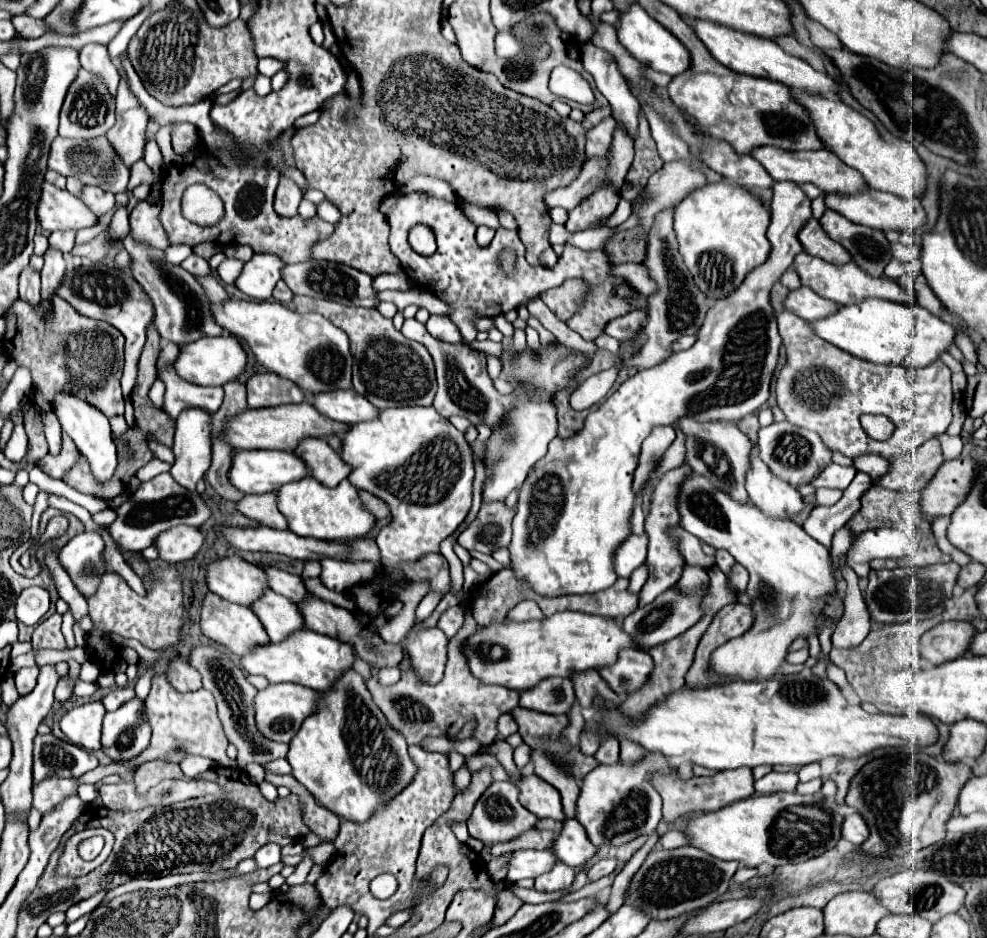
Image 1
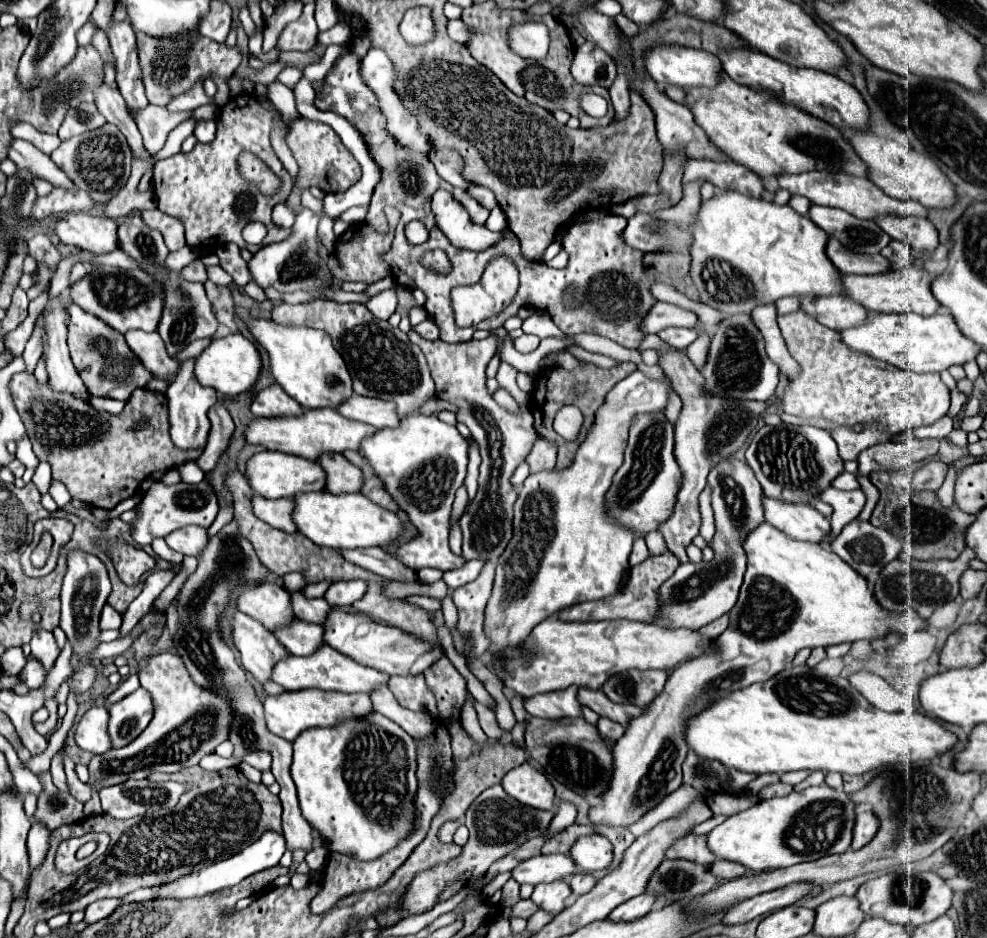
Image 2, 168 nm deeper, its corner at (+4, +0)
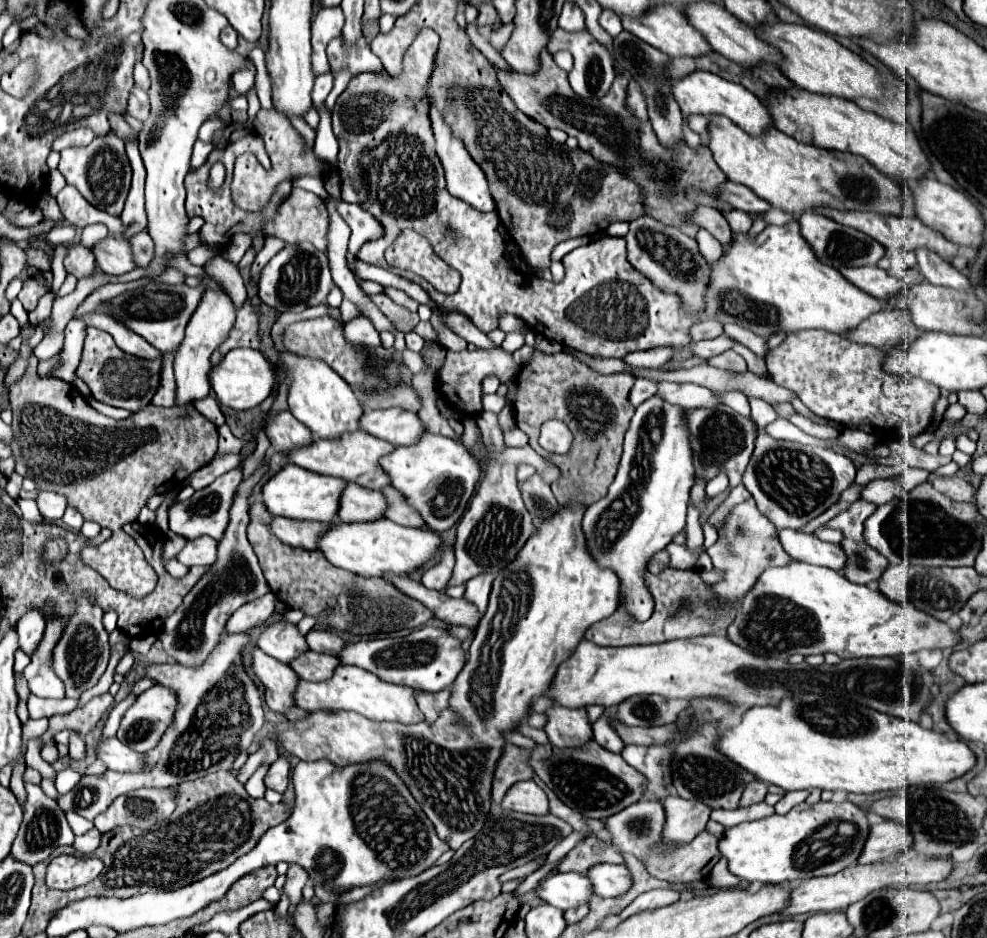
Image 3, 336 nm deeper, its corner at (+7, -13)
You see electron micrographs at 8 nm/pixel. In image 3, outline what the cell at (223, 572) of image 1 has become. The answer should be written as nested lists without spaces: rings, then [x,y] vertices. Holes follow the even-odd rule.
[[[284,619],[274,621],[274,623],[264,623],[262,635],[258,635],[256,643],[264,653],[276,657],[282,663],[290,663],[292,659],[296,659],[308,649],[296,625],[286,623]]]

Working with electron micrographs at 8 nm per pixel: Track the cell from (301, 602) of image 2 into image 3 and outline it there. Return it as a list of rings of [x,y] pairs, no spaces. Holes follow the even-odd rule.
[[[312,629],[306,633],[306,643],[312,651],[338,655],[344,647],[344,641],[332,629]]]

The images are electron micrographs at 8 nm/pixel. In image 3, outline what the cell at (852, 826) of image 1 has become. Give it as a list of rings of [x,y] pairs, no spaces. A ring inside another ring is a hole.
[[[882,821],[878,825],[872,825],[868,833],[868,841],[864,843],[864,849],[858,857],[860,865],[866,863],[876,863],[886,859],[888,855],[900,851],[900,849],[912,847],[912,835],[906,829],[906,825],[900,825],[896,821]]]

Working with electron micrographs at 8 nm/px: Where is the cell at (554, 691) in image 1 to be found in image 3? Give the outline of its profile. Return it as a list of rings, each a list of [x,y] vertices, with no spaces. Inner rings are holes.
[[[552,705],[546,709],[544,731],[552,745],[556,747],[580,747],[592,739],[592,727],[588,723],[586,709],[568,709],[562,705]]]

